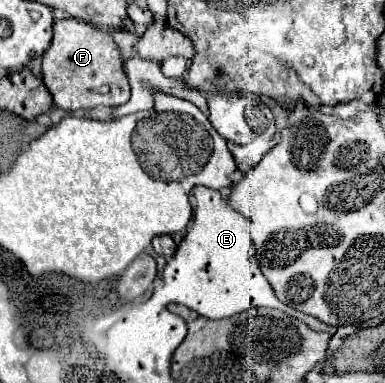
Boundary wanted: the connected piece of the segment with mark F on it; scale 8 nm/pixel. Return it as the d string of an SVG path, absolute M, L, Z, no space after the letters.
M78 19L54 21L54 37L42 55L42 73L54 105L64 111L94 109L98 105L118 107L130 99L128 77L124 75L124 57L110 33Z

